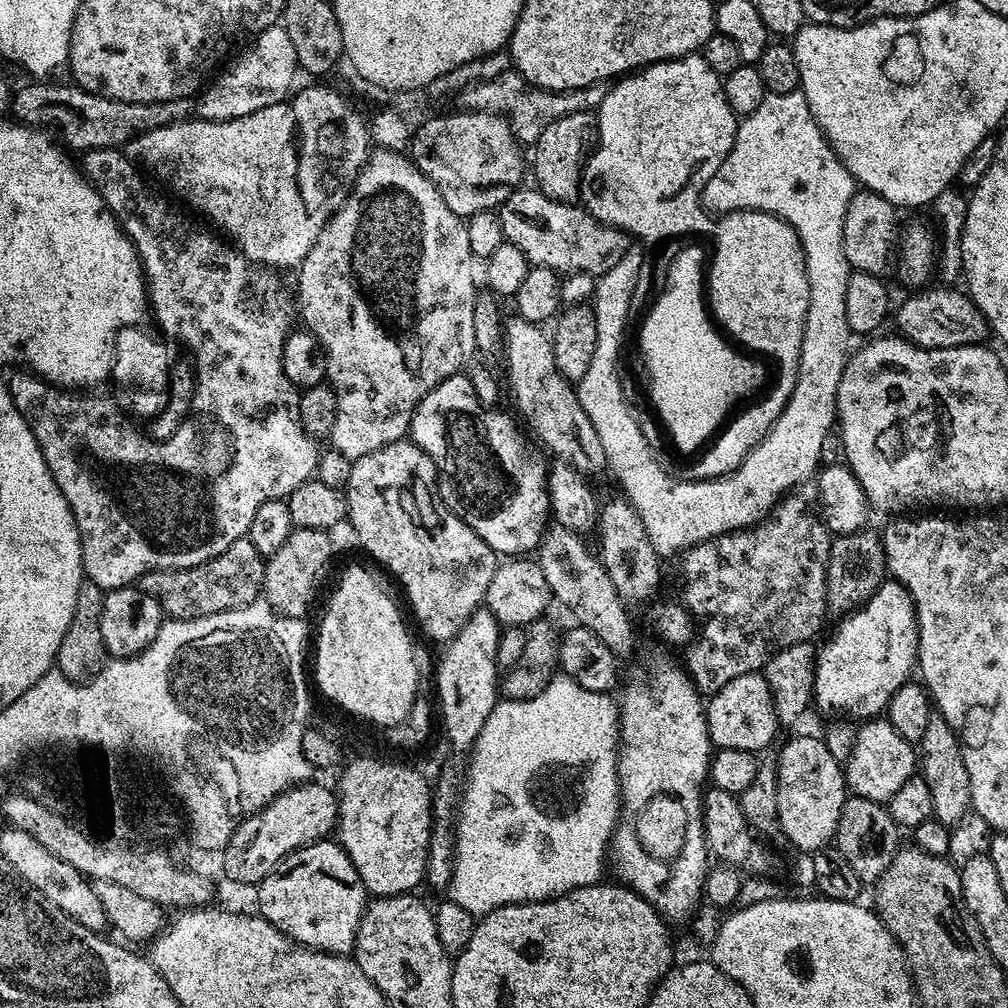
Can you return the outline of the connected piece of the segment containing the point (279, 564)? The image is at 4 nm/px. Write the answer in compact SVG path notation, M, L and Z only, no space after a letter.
M296 528L270 557L271 566L264 570L263 599L281 614L297 618L307 617L316 596L316 587L324 580L324 568L332 564L332 540L322 528Z

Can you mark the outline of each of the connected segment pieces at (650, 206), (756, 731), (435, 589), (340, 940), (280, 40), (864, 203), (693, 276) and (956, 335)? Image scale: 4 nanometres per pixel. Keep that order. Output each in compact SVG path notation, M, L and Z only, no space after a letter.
M693 54L682 56L679 60L662 60L659 64L647 65L631 74L625 75L619 82L613 83L608 89L606 98L598 109L598 140L600 145L587 157L587 179L597 180L600 183L600 196L592 196L586 201L587 207L601 224L610 224L633 237L641 236L650 242L660 242L660 228L668 228L668 220L684 220L684 212L692 212L692 188L707 189L712 183L712 176L722 166L722 162L730 154L736 141L736 125L738 117L732 111L730 102L724 93L724 82L705 62L703 55Z
M747 672L734 682L726 682L722 690L711 693L706 704L708 713L708 737L717 749L733 748L757 754L776 736L778 719L772 687L760 672Z
M411 439L399 440L354 461L346 495L348 520L361 546L400 579L412 603L412 612L424 627L425 634L441 642L453 640L464 623L485 603L488 587L498 567L498 556L490 546L486 546L486 542L482 542L482 538L478 538L478 534L474 534L474 530L470 530L470 526L466 526L462 518L446 507L440 497L436 463Z
M332 838L317 840L298 849L284 859L279 870L259 885L259 911L279 932L305 948L333 954L351 953L357 947L361 917L344 916L340 909L344 900L340 893L340 879L344 876L344 864L346 868L348 863L347 852Z
M274 23L266 30L255 33L252 42L253 44L224 73L221 71L199 93L194 104L194 112L199 119L242 118L266 106L281 103L293 91L292 79L295 78L296 72L298 73L298 65L294 54L294 42L290 42L290 34L286 34L283 23Z
M857 190L850 198L850 206L844 219L844 253L849 269L881 278L895 273L898 268L898 245L902 240L902 224L896 221L898 209L882 194L867 190Z
M698 246L678 251L668 266L664 288L656 305L648 312L640 328L640 348L650 374L650 396L675 446L684 454L697 453L716 433L716 420L740 392L766 379L765 365L753 357L730 350L723 335L715 326L706 305L704 273L707 253Z
M952 286L944 287L948 288L929 287L917 291L909 300L901 302L900 309L894 312L894 320L896 316L896 324L900 327L899 335L919 344L921 348L960 348L964 344L984 344L990 336L990 323L980 307L971 295L964 293L963 296L955 292Z

